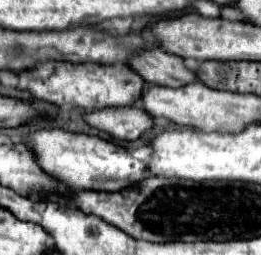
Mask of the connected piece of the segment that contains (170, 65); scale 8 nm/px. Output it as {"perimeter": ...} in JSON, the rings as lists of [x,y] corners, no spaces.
{"perimeter":[[[151,47],[133,57],[129,65],[151,85],[183,87],[197,81],[197,75],[185,67],[185,61],[181,57],[165,53],[159,47]]]}

